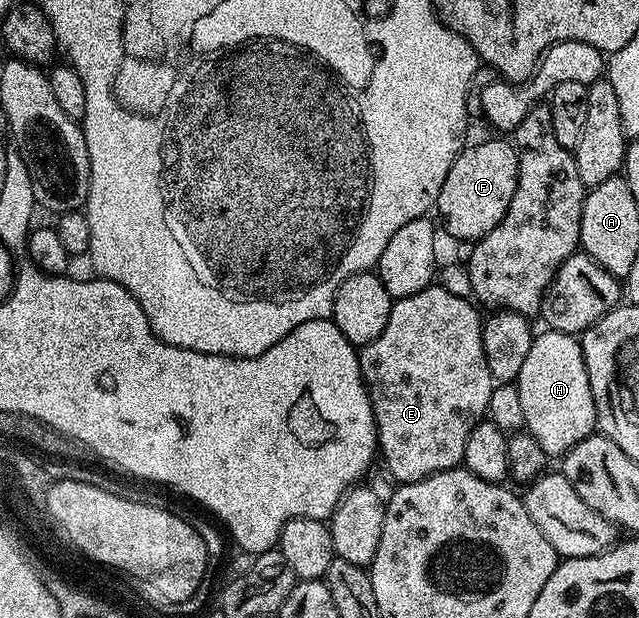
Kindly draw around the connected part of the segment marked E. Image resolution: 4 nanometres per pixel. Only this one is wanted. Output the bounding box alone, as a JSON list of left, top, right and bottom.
[358,283,496,485]

